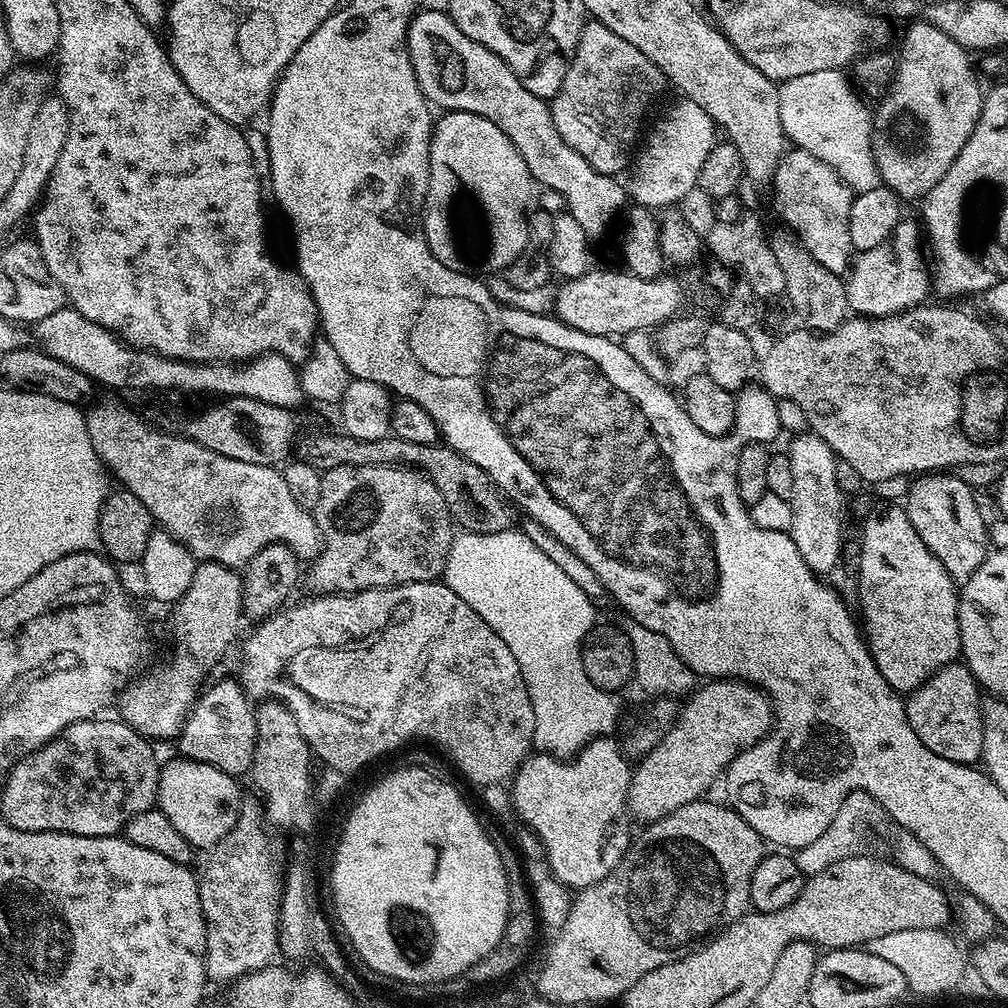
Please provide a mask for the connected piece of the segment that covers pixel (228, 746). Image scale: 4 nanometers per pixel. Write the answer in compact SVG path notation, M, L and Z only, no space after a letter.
M235 679L232 680L220 680L212 685L209 683L201 691L180 728L178 743L179 755L183 759L206 762L226 774L240 778L243 772L245 775L251 769L254 758L256 713L248 693Z

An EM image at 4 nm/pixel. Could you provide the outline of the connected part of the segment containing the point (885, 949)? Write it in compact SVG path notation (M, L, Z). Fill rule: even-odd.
M944 928L894 931L891 934L871 939L864 947L868 953L885 959L892 966L898 966L899 970L902 970L904 976L907 977L909 987L917 995L921 990L938 992L942 988L954 986L962 972L960 954L963 949L946 933Z

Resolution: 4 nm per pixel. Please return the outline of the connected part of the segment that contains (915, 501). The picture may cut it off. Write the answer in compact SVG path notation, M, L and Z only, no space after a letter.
M948 472L927 473L914 483L904 509L911 525L953 580L963 582L985 560L990 551L989 527L974 500L971 488L959 475Z

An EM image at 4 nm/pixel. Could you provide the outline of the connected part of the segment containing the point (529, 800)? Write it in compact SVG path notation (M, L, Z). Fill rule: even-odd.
M600 736L575 756L564 759L537 751L524 757L510 780L510 804L540 841L543 859L548 859L547 870L569 890L588 888L596 884L618 862L630 847L628 836L628 787L632 781L633 765L628 764L624 752L608 736Z

